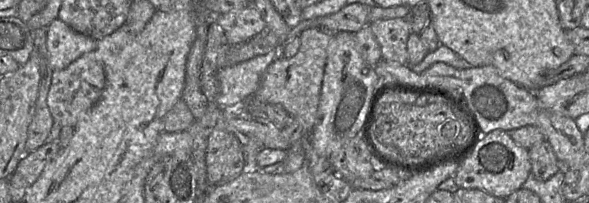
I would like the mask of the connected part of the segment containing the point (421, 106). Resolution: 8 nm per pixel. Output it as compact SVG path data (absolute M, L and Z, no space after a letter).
M389 91L376 105L370 136L383 159L417 165L464 151L472 142L472 128L465 114L440 96Z

